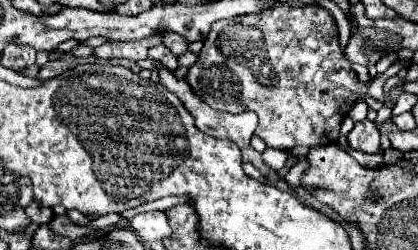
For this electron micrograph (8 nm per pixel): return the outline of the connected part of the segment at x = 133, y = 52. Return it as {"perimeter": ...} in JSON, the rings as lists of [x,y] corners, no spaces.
{"perimeter":[[[152,35],[146,39],[138,39],[138,41],[106,41],[100,47],[94,47],[94,57],[96,59],[112,59],[112,57],[124,57],[124,59],[132,59],[132,61],[142,61],[146,59],[146,51],[152,45],[160,45],[162,37],[160,35]]]}

